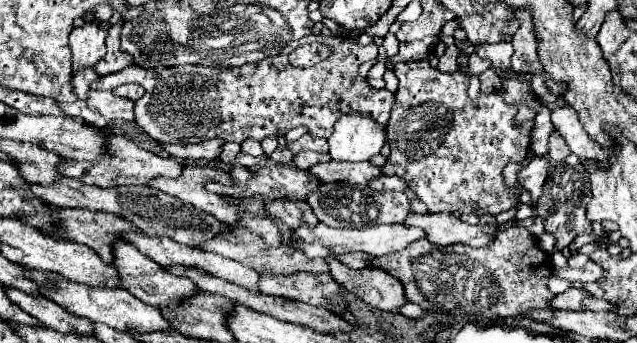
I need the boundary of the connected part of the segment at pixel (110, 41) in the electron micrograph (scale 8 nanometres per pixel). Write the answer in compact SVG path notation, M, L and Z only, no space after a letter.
M119 24L111 26L109 32L107 32L107 54L105 58L101 58L97 64L95 64L95 72L99 76L107 76L107 74L115 74L115 72L121 72L123 68L129 68L133 66L135 62L129 58L129 54L121 52L119 50Z

